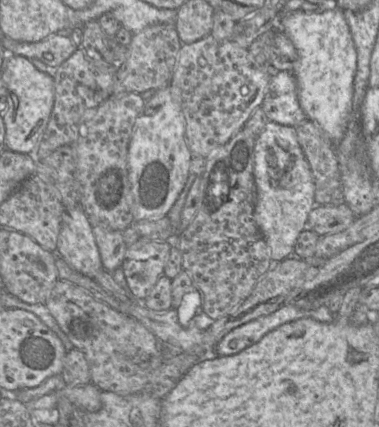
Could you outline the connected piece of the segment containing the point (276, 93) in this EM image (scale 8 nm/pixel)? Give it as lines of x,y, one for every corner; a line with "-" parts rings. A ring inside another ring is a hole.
277,71
272,75
262,108
270,121
297,127
308,119
300,106
293,72

